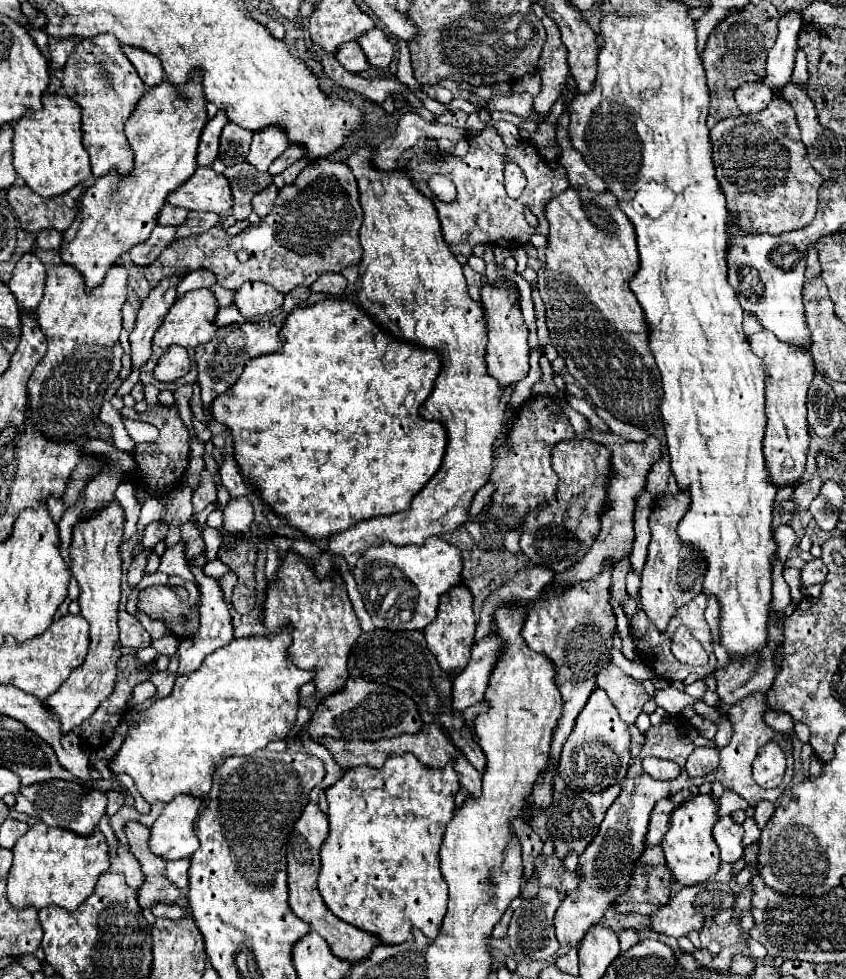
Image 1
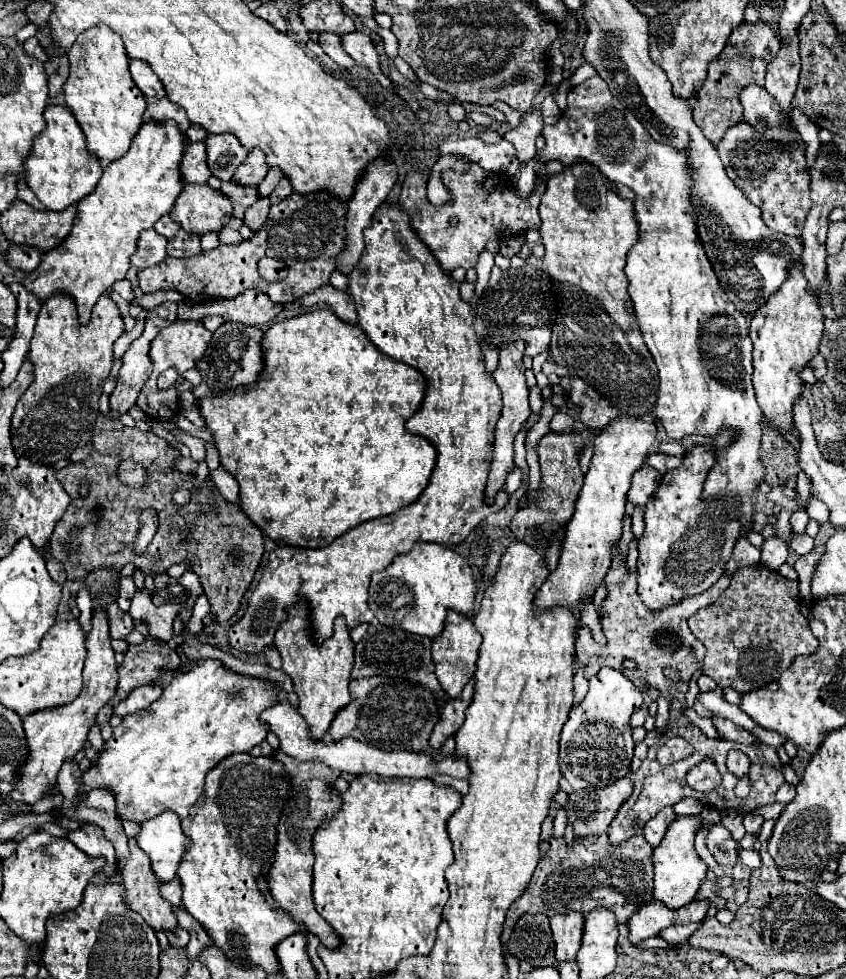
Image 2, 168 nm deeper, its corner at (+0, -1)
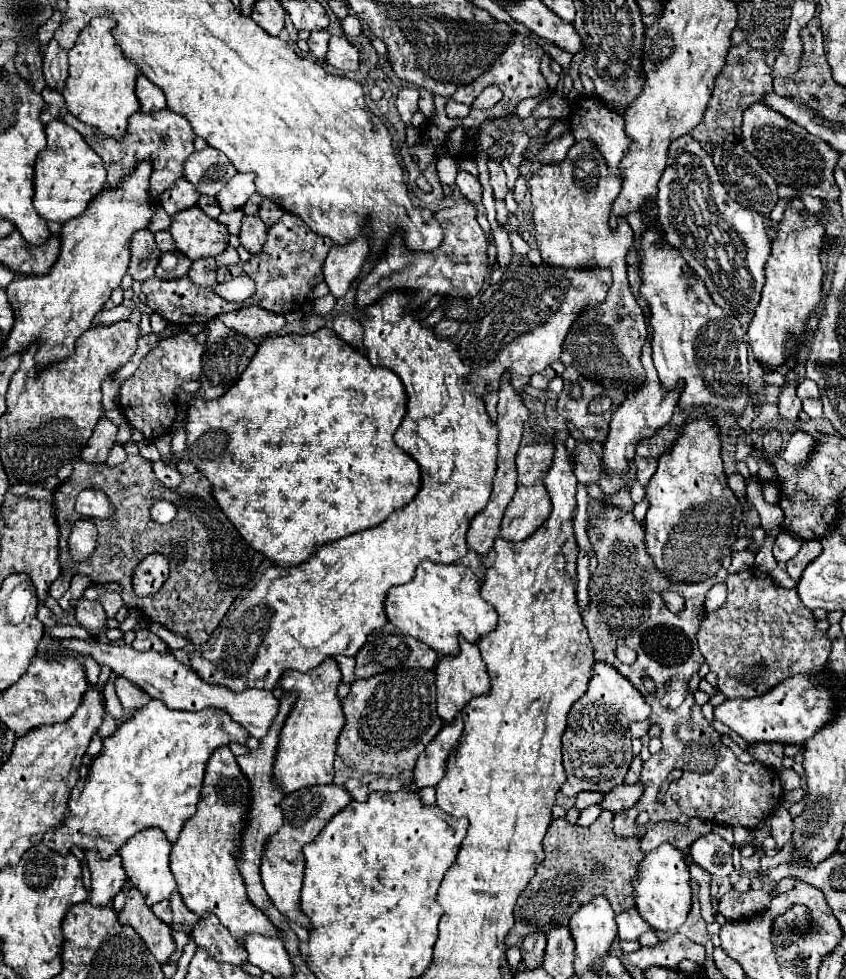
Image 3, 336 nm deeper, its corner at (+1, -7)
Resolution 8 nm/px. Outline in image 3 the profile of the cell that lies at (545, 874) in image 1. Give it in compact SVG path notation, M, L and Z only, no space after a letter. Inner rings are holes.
M603 811L597 821L587 827L571 825L563 817L549 825L543 839L545 859L515 903L515 925L505 937L507 947L519 947L529 933L547 933L553 927L567 925L571 915L597 895L607 897L615 913L635 907L633 879L645 853L639 847L639 839L617 837L611 829L613 815L609 811Z

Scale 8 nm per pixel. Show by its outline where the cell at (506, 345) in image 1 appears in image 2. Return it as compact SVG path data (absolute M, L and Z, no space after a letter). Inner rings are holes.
M516 341L512 345L502 345L500 347L500 363L498 369L494 371L494 381L502 391L502 415L498 419L496 425L496 441L494 441L494 459L492 459L492 469L488 475L488 485L484 491L484 501L488 505L494 503L494 497L498 491L502 491L504 483L506 483L506 475L510 471L514 471L514 437L516 433L522 429L522 423L526 423L526 419L532 415L530 403L528 403L528 387L526 387L526 379L524 379L524 365L522 365L522 355L524 355L524 343Z

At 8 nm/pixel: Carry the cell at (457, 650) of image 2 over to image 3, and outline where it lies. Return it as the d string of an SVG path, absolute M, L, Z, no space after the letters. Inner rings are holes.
M459 637L461 651L457 655L443 655L437 661L435 677L437 677L437 711L443 721L453 721L455 715L467 705L467 701L475 695L487 693L491 689L489 673L485 667L485 661L481 657L481 651L477 645L469 643L465 637Z

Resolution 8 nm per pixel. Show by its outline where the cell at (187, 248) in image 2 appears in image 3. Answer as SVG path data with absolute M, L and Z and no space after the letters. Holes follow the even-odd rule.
M171 251L171 253L163 253L161 255L161 263L155 269L155 275L159 279L177 279L189 273L191 267L191 259L185 259L183 255L179 255L179 251Z

